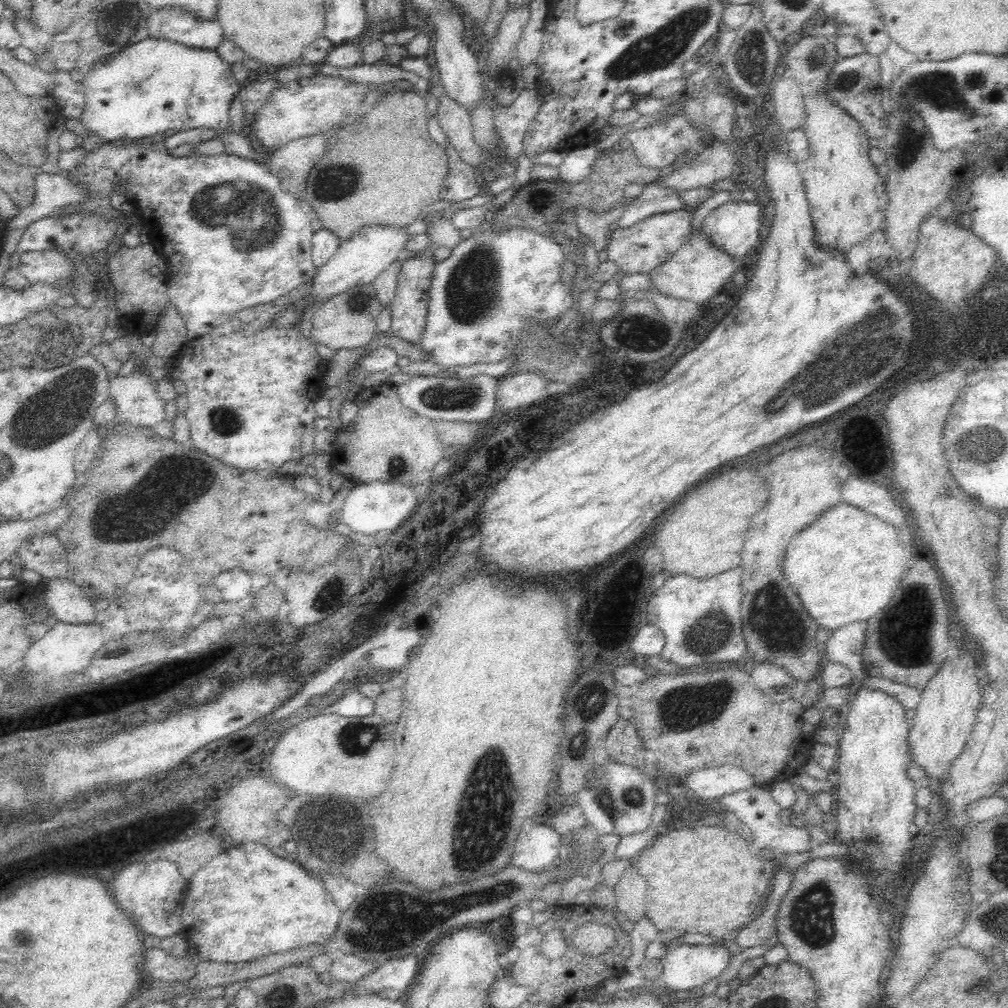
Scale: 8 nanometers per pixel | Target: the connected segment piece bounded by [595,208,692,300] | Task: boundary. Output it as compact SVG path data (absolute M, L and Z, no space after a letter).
M689 208L674 211L662 212L658 215L650 216L638 225L620 229L613 227L608 236L608 244L605 248L608 259L614 261L619 271L602 288L596 290L597 300L623 299L625 296L620 290L618 282L633 273L647 273L659 264L670 260L684 244L687 244L687 237L691 231L692 213Z

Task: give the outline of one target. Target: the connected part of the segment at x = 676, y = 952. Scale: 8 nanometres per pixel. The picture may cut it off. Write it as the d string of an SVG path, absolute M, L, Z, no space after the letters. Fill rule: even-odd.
M720 942L709 946L678 945L663 956L658 985L676 991L700 989L724 972L732 956Z

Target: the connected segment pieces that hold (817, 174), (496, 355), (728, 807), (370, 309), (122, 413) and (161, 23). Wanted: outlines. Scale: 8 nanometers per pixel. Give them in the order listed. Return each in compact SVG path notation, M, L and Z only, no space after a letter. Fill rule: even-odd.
M819 30L813 31L808 35L800 35L793 39L793 46L790 48L783 58L787 64L788 79L796 80L798 86L802 88L799 90L799 94L802 98L802 104L805 112L805 120L803 124L803 131L809 140L809 157L807 158L807 169L801 174L803 178L803 185L805 188L805 193L810 204L810 217L812 217L812 223L814 223L814 243L822 249L836 249L836 251L842 251L842 253L848 253L855 245L859 243L864 243L873 232L878 231L884 227L886 218L886 208L888 206L888 195L886 194L885 179L883 179L878 173L877 168L873 162L869 159L869 148L868 140L865 130L863 130L862 125L859 124L857 120L854 120L849 114L846 114L825 92L824 83L827 74L830 69L834 66L834 63L840 59L837 55L837 50L835 49L835 43L828 42L828 37L822 34Z
M524 229L504 232L473 230L468 240L462 240L452 254L438 261L432 270L432 282L427 292L426 324L418 347L426 352L427 360L448 369L504 360L513 352L530 322L560 318L574 305L573 295L564 288L561 280L560 268L565 257L564 248L542 233Z
M752 786L747 789L737 790L736 792L721 796L717 798L718 806L721 810L733 812L744 824L752 831L748 838L750 847L755 853L759 850L772 850L772 852L784 852L787 854L806 852L814 847L810 835L806 828L797 828L791 826L785 820L785 812L780 804L772 798L772 795L758 786Z
M371 284L353 287L342 294L328 298L313 314L311 339L332 349L356 349L368 344L377 333L377 318L380 316L381 304Z
M133 372L128 376L113 374L109 382L109 398L117 402L117 419L132 427L154 427L165 419L165 402L158 396L150 384L150 377L143 372Z
M180 7L153 10L147 29L150 38L178 42L190 48L215 50L223 41L224 31L217 20L195 18Z

